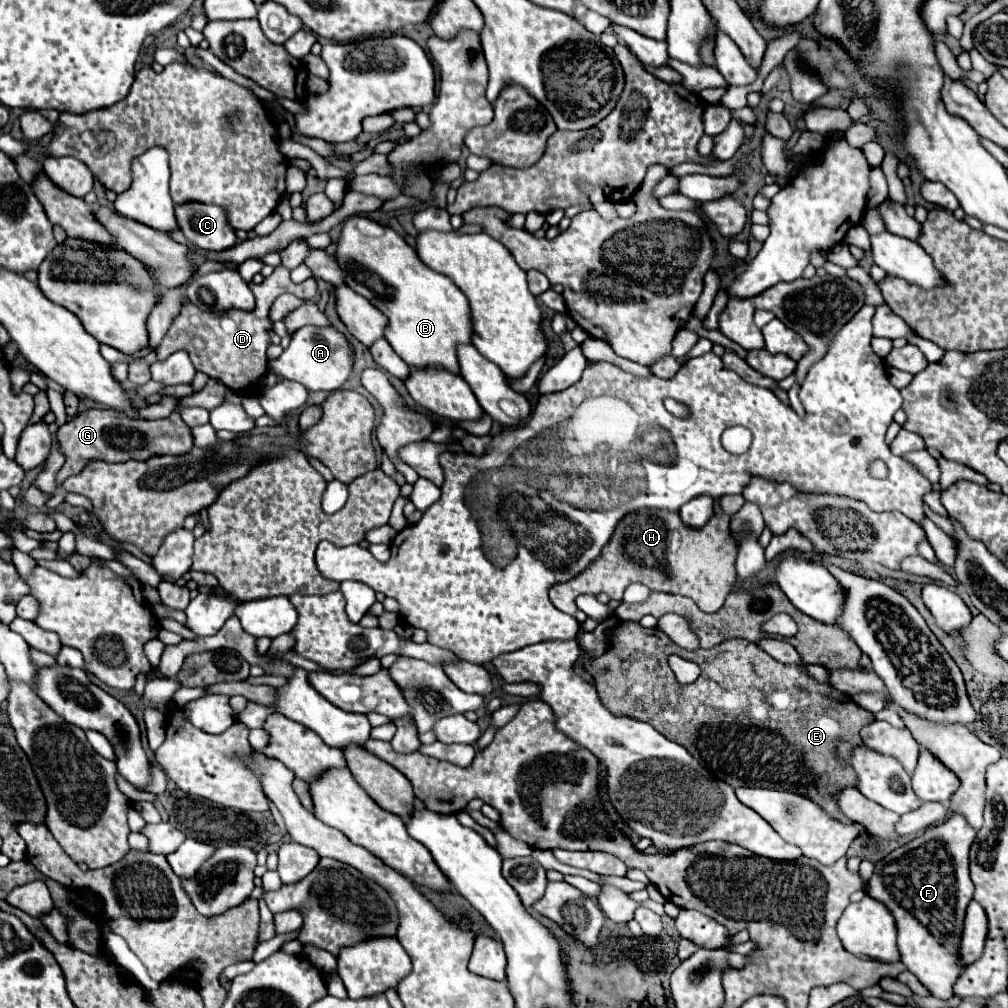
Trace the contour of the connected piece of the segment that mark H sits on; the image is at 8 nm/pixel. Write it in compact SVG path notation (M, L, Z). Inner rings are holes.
M726 495L720 497L720 505L724 515L714 515L708 521L708 527L700 531L692 531L680 523L678 513L672 515L668 511L638 511L636 515L628 515L624 523L612 535L612 543L604 547L604 555L592 569L582 571L576 579L568 583L558 583L552 587L550 601L564 613L576 617L580 621L580 609L576 605L578 595L598 595L606 593L614 601L622 601L622 593L630 583L642 583L650 591L662 593L678 593L690 597L702 611L714 613L714 603L720 605L720 579L724 583L724 571L736 569L736 541L728 527L728 517L736 513L744 505L742 495ZM672 535L680 535L680 547L672 553Z

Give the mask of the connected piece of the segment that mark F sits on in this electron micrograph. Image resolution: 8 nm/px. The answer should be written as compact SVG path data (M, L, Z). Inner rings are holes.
M962 815L926 829L914 841L898 847L874 865L866 895L880 899L896 917L898 949L902 963L938 999L950 999L952 987L962 975L960 937L966 907L974 895L968 871L968 851L976 833ZM944 927L944 929L942 929ZM956 935L956 937L954 937Z

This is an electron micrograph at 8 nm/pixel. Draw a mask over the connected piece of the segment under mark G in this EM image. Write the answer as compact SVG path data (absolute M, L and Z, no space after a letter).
M90 409L72 419L68 419L58 429L58 445L64 455L64 465L56 473L56 489L62 487L68 475L78 473L88 459L100 459L106 463L122 463L128 459L144 461L154 455L186 455L192 451L192 433L180 417L180 411L172 411L170 417L158 421L128 419L126 415L116 415L108 409Z

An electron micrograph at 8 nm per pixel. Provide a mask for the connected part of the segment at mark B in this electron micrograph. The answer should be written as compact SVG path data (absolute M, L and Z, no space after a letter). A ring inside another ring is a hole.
M356 215L344 221L342 235L338 239L336 259L340 263L340 269L344 271L346 285L366 297L374 307L378 307L388 317L388 329L386 329L386 341L392 345L392 349L414 369L444 369L454 375L460 373L456 349L458 345L470 345L472 343L472 315L468 307L468 299L464 293L448 281L444 275L432 271L426 267L414 249L390 227L382 227L380 223Z

